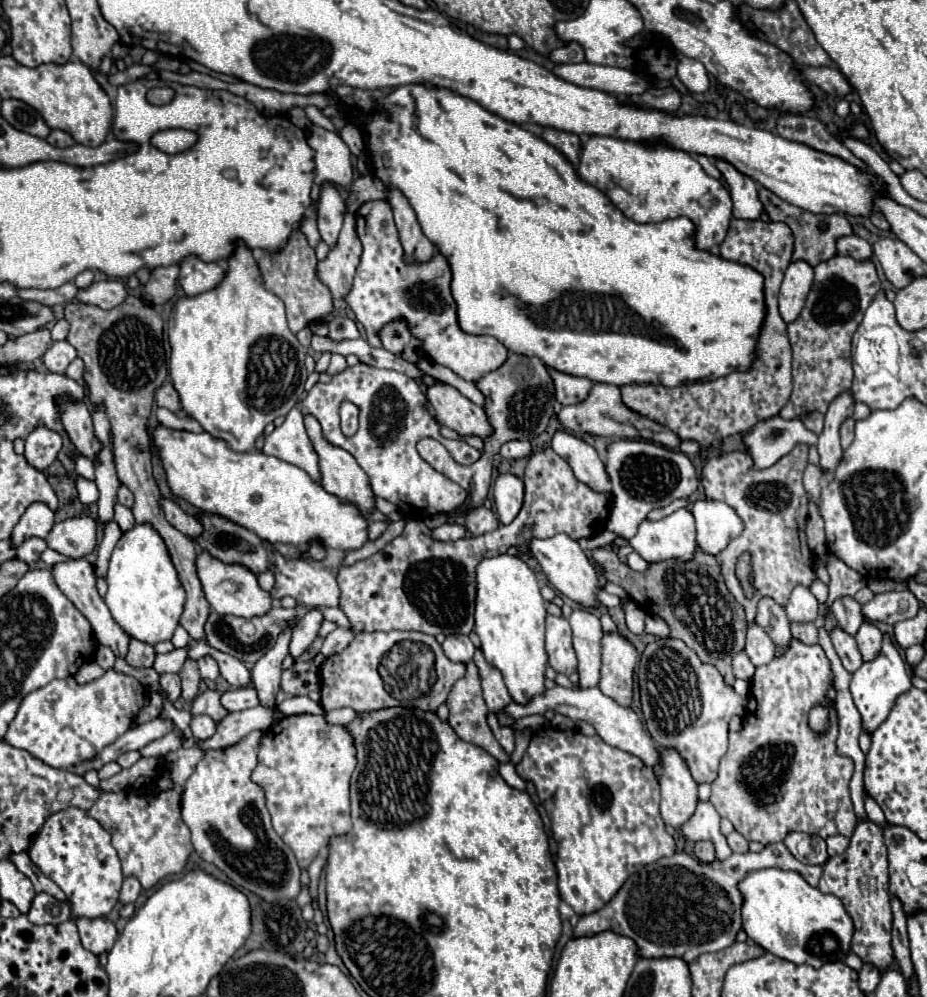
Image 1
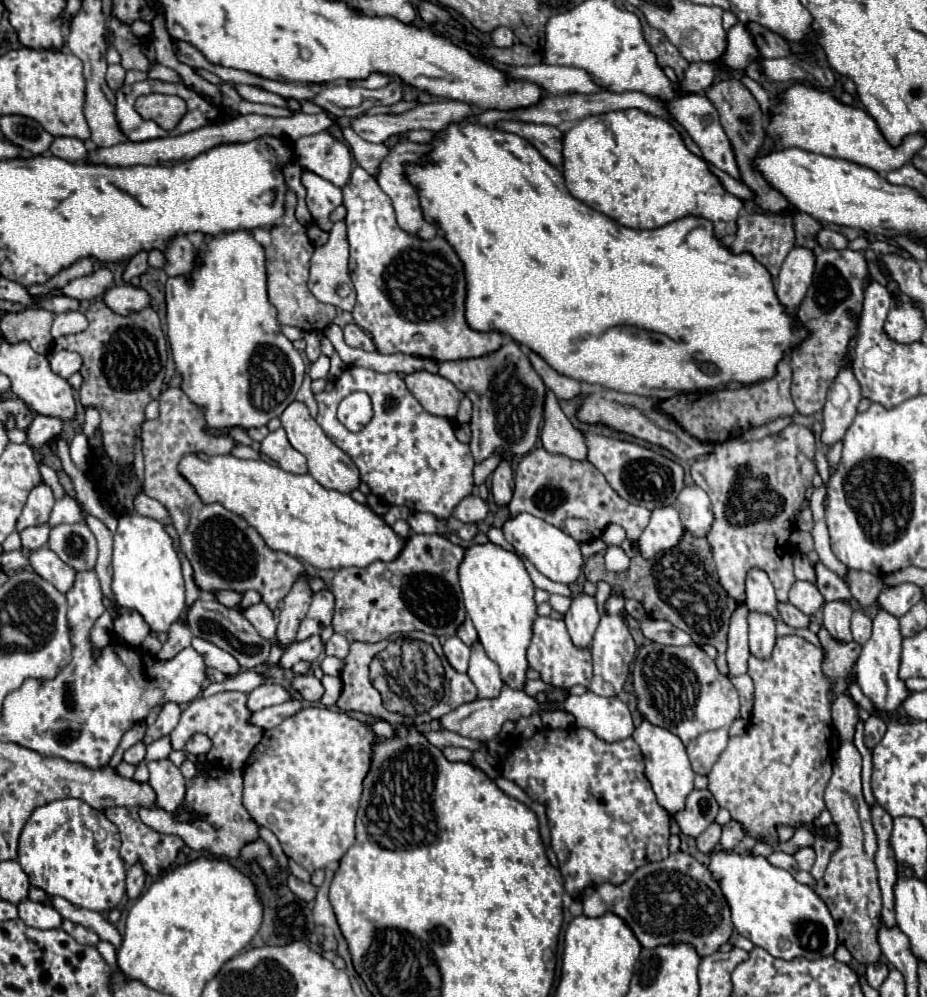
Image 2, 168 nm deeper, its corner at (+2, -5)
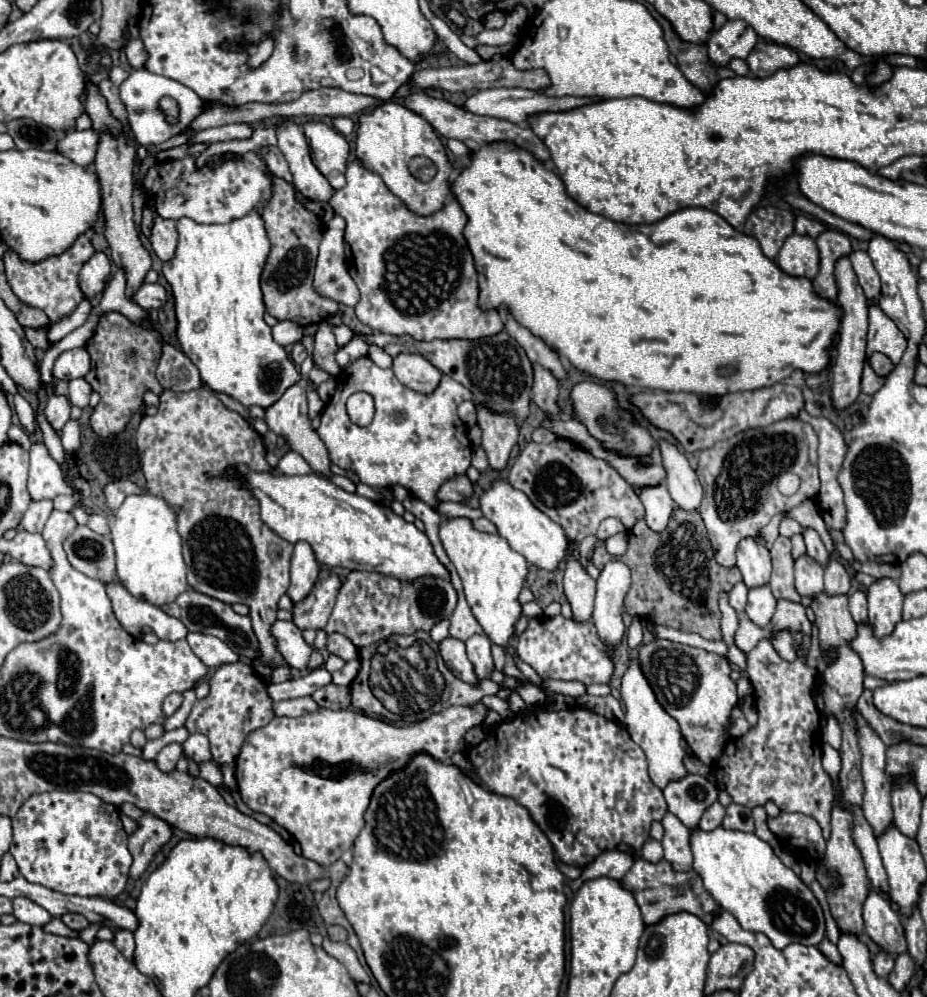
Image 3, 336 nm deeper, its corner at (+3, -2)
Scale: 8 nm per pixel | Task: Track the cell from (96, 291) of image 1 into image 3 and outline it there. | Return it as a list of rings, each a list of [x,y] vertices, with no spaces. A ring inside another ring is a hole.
[[[144,283],[142,287],[138,287],[138,291],[134,291],[134,295],[130,299],[132,299],[132,303],[140,305],[146,311],[160,309],[166,301],[166,291],[158,283]]]

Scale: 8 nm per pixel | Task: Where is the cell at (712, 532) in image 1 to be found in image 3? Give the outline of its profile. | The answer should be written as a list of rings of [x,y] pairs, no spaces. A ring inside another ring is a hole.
[[[662,441],[660,451],[662,451],[662,465],[666,469],[666,487],[676,507],[684,511],[696,511],[702,503],[704,491],[694,469],[688,465],[684,453],[680,453],[674,445]]]

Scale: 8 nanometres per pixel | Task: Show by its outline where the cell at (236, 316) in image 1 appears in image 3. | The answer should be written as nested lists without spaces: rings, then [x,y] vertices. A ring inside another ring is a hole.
[[[258,213],[234,219],[226,225],[200,225],[190,219],[178,219],[178,247],[174,259],[166,261],[162,273],[172,287],[176,309],[176,337],[182,353],[198,367],[200,379],[216,393],[226,393],[244,407],[272,407],[294,383],[304,375],[294,365],[290,355],[272,337],[272,327],[264,321],[264,299],[260,275],[270,253],[270,241],[264,231],[264,221]]]

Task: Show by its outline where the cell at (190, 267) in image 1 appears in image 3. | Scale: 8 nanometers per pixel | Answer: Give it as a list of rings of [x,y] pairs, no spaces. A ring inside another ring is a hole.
[[[154,219],[152,227],[152,237],[150,237],[154,253],[166,263],[174,257],[176,245],[178,245],[178,231],[176,231],[176,221],[172,219]]]

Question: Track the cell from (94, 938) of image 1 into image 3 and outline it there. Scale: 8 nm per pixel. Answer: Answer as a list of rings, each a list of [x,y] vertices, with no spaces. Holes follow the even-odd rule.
[[[66,913],[66,915],[62,915],[60,917],[70,929],[74,929],[74,931],[82,931],[82,929],[86,929],[90,923],[86,921],[86,917],[84,915],[78,915],[78,913]]]

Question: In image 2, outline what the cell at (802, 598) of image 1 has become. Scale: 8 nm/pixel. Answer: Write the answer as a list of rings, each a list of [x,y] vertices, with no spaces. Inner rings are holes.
[[[797,580],[789,590],[789,602],[803,610],[807,616],[813,616],[823,606],[823,596],[813,582]]]

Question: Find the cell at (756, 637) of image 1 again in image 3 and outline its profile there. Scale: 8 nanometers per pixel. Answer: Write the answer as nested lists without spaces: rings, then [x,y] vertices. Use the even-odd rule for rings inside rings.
[[[768,585],[750,589],[750,593],[748,593],[748,605],[746,605],[746,615],[748,615],[748,619],[754,625],[768,627],[770,619],[774,615],[774,607],[776,607],[776,599],[772,597]]]

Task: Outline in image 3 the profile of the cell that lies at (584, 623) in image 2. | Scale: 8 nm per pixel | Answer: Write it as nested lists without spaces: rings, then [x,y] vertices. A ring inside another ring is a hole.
[[[570,545],[566,555],[566,575],[564,575],[564,593],[572,607],[572,619],[578,623],[590,621],[594,611],[594,579],[588,575],[588,571],[570,557],[574,545]]]

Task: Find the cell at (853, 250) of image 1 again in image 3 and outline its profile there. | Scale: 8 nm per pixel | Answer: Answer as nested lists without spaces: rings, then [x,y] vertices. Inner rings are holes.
[[[798,215],[794,227],[796,227],[796,233],[798,233],[798,235],[808,235],[808,237],[812,237],[812,239],[816,239],[822,231],[826,231],[826,225],[824,225],[822,221],[810,219],[810,217],[806,217],[806,215]]]

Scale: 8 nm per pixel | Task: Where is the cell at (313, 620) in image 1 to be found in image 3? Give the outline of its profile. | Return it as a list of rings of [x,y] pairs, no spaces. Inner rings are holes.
[[[322,569],[318,575],[318,581],[312,589],[312,593],[294,605],[294,625],[298,629],[324,629],[328,623],[328,617],[332,613],[336,595],[340,591],[340,579],[336,573]]]

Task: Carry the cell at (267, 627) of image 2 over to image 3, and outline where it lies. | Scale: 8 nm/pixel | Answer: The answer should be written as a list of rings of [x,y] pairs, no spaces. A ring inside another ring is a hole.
[[[276,619],[270,627],[270,635],[276,639],[276,647],[290,667],[300,671],[306,669],[312,647],[306,645],[306,641],[302,639],[302,631],[294,627],[292,621]]]

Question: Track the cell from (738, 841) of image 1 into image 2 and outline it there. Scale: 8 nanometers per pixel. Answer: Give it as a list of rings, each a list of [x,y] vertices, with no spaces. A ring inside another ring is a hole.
[[[729,820],[729,822],[723,826],[721,848],[723,848],[723,850],[733,850],[745,836],[747,836],[747,832],[745,832],[745,828],[741,826],[741,822]]]

